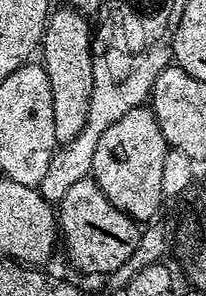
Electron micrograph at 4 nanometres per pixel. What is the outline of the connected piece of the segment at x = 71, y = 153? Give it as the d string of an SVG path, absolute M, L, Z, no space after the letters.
M114 88L95 90L89 96L89 116L85 120L85 126L81 128L81 132L72 142L62 143L56 149L55 155L49 160L49 168L45 168L45 176L41 176L39 181L37 187L39 196L46 202L58 204L65 196L65 192L69 192L72 184L77 184L77 180L90 175L93 152L97 152L97 140L101 140L105 128L109 128L109 124L117 124L117 120L121 120L121 116L125 116L125 112L144 105L144 102L145 100L137 88L122 90L122 92L114 90Z

